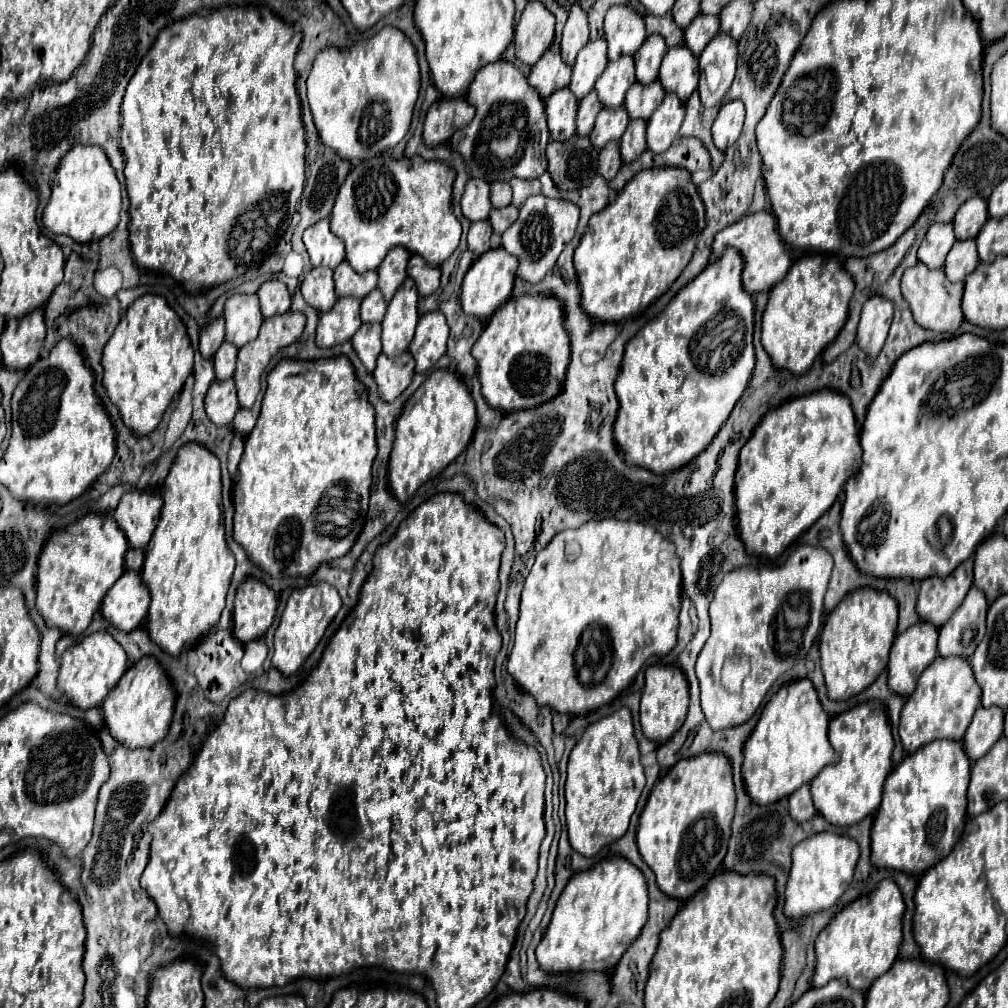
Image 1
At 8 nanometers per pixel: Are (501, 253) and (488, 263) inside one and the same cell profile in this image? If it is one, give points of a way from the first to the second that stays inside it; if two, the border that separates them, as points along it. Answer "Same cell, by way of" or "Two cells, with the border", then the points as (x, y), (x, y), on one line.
Same cell, by way of (494, 260)

